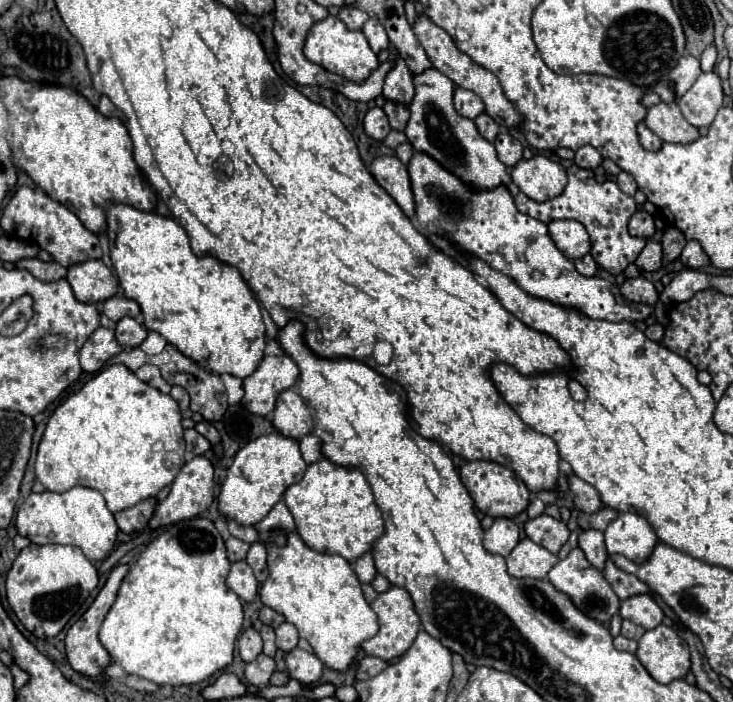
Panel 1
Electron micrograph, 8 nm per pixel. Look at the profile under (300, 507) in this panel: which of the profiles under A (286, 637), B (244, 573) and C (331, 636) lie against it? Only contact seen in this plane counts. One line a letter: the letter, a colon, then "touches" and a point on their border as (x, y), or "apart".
A: apart
B: apart
C: touches (321, 552)

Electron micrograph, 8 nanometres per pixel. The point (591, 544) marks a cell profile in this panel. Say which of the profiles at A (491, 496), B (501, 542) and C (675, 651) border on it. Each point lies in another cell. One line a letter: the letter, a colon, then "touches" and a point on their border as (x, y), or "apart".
A: apart
B: apart
C: apart

